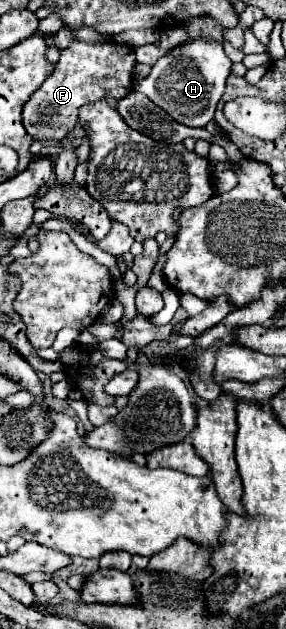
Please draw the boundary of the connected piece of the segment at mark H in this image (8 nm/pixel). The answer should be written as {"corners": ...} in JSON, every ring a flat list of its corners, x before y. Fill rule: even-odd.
{"corners":[[198,38,162,56,152,66,150,74,134,84,134,90,146,94,156,106,160,106,176,122,192,128,204,128,214,118,214,110,224,94,224,86,230,70,232,70,232,62,224,54,222,44]]}

